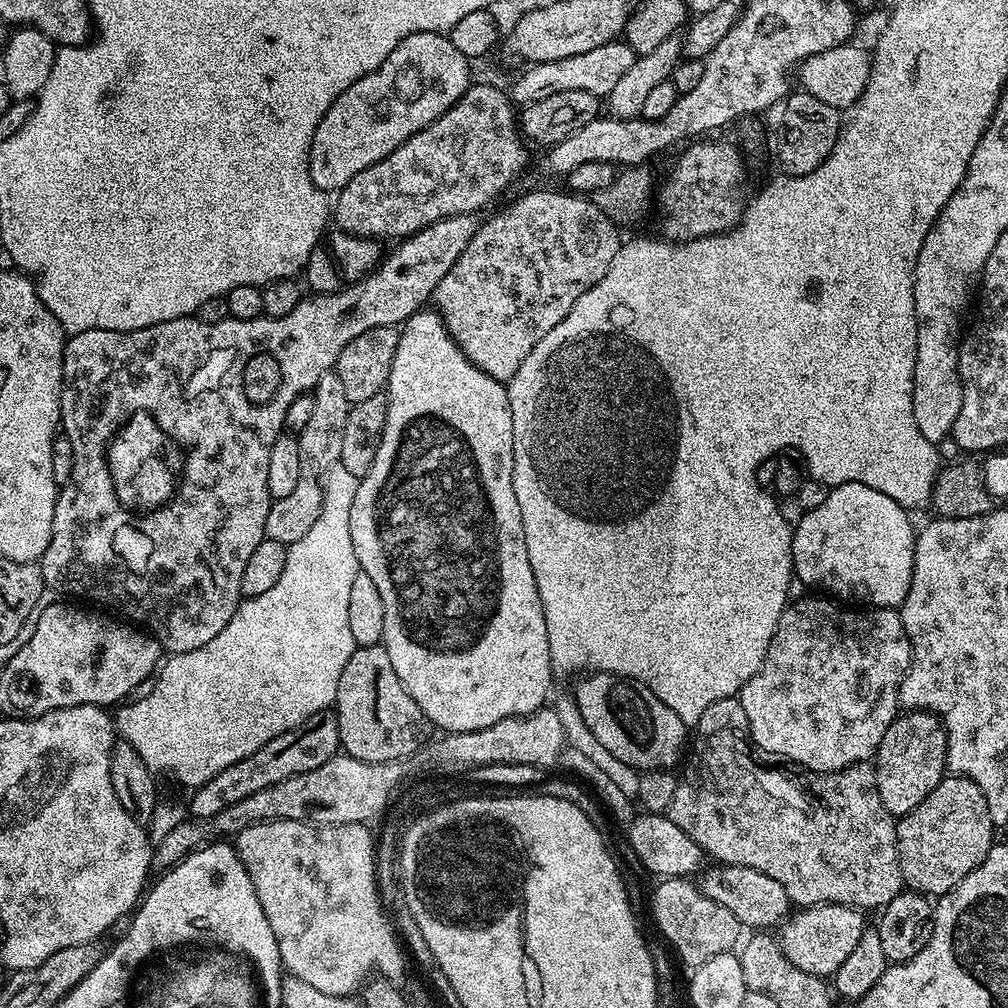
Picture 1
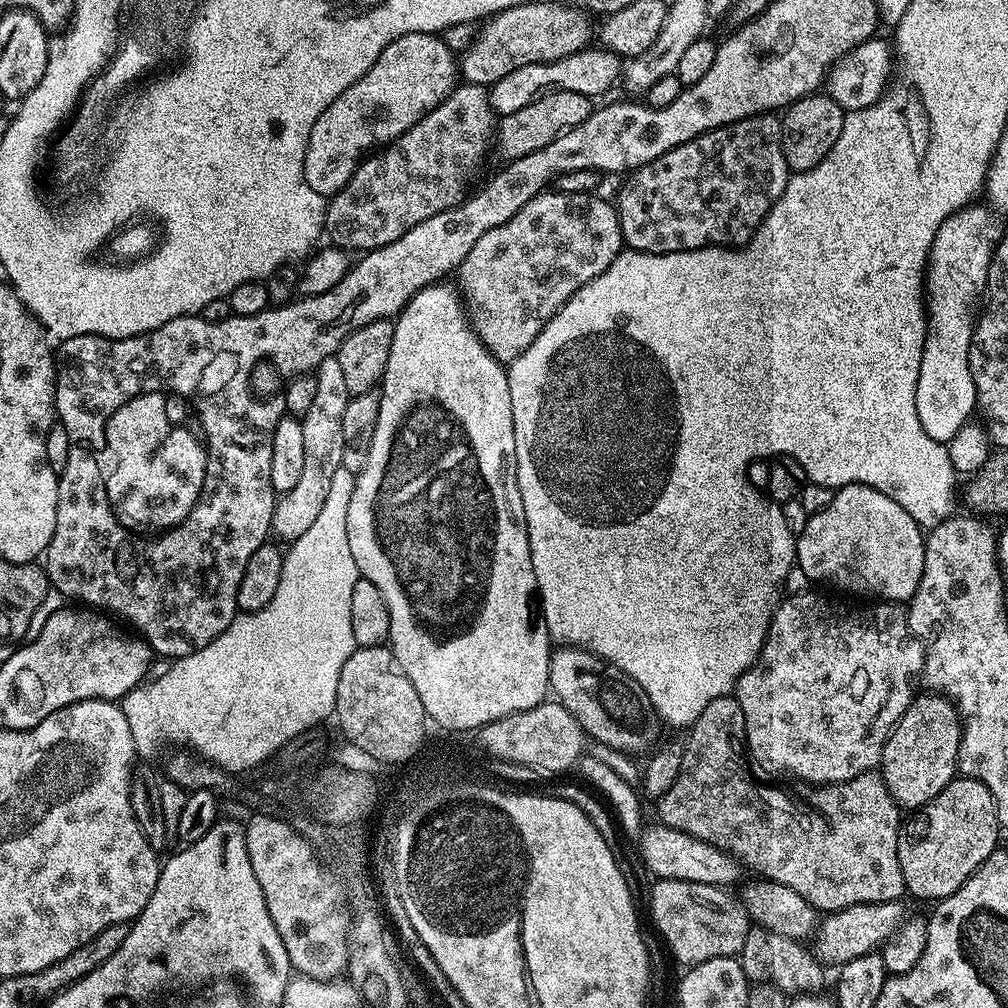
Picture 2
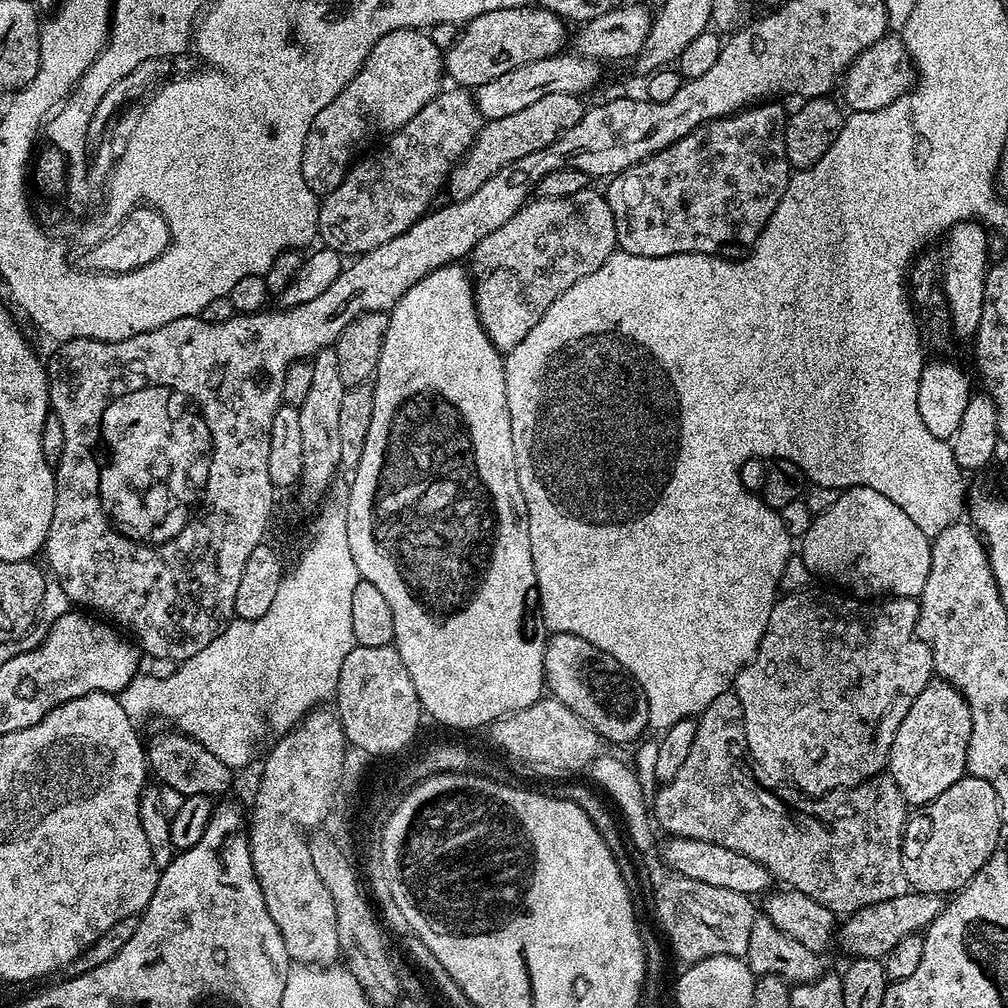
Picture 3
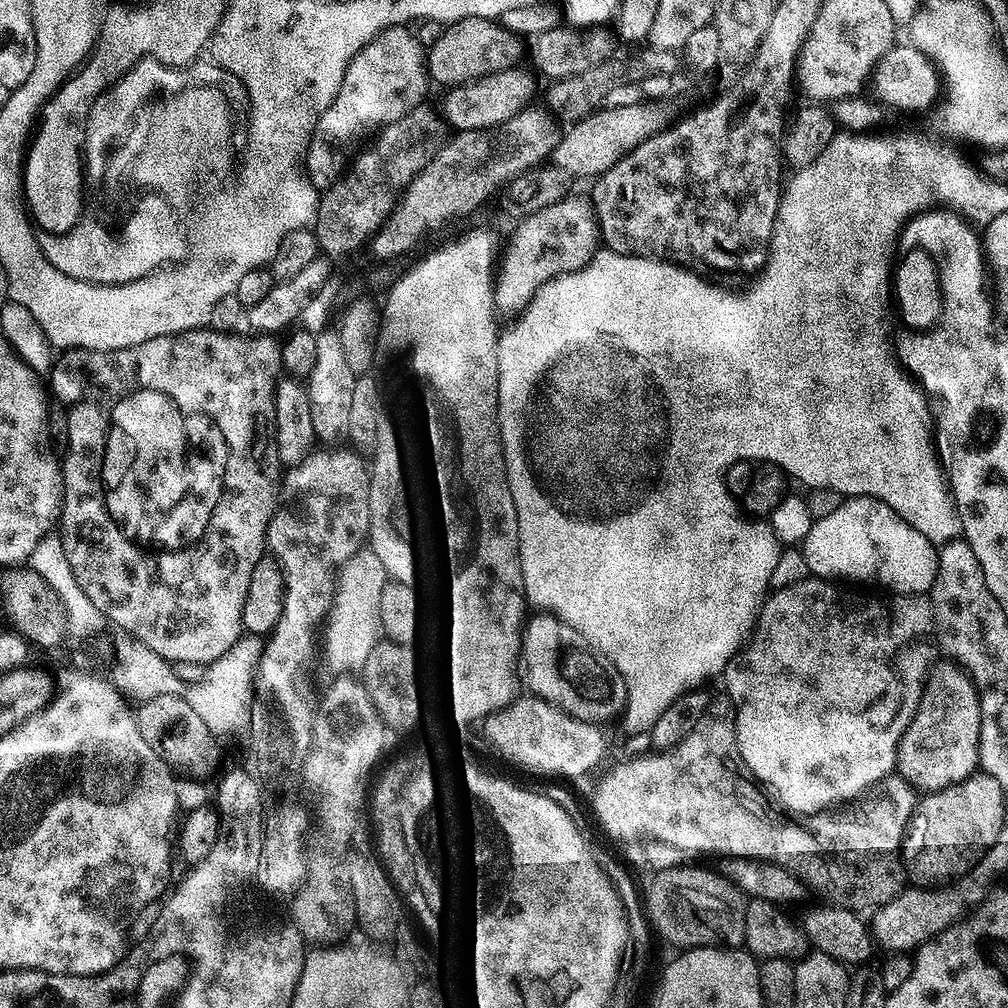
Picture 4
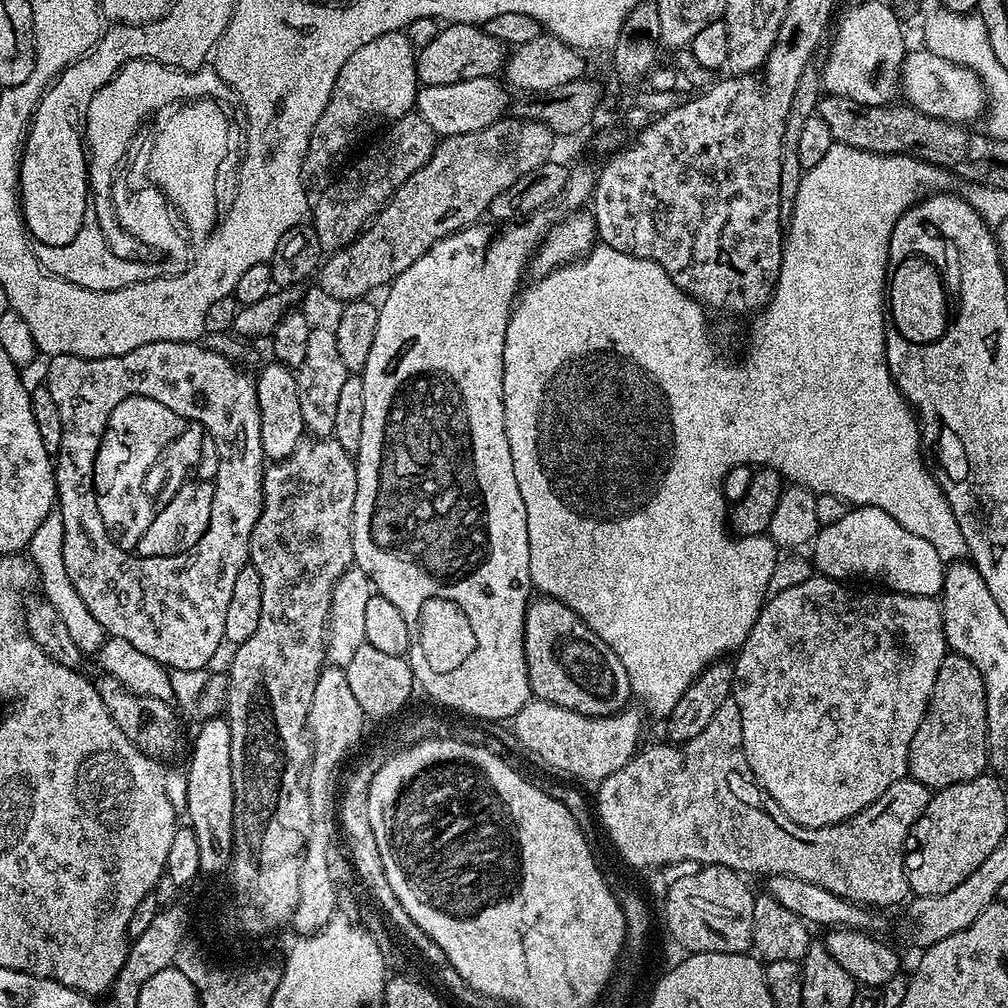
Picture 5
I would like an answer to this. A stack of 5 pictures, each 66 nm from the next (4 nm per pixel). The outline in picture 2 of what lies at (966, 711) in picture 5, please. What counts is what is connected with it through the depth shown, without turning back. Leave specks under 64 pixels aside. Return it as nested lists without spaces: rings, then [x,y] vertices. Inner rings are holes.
[[[917,695],[893,726],[884,743],[878,769],[886,782],[886,790],[890,790],[896,805],[904,810],[915,810],[930,802],[930,798],[937,796],[958,772],[956,763],[962,731],[960,713],[948,697],[924,695],[928,696]]]

